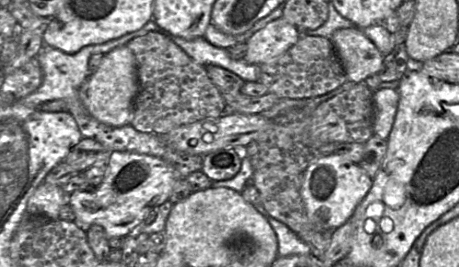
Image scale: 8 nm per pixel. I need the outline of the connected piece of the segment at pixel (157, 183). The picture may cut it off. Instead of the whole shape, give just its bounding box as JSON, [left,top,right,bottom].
[68,151,180,238]

